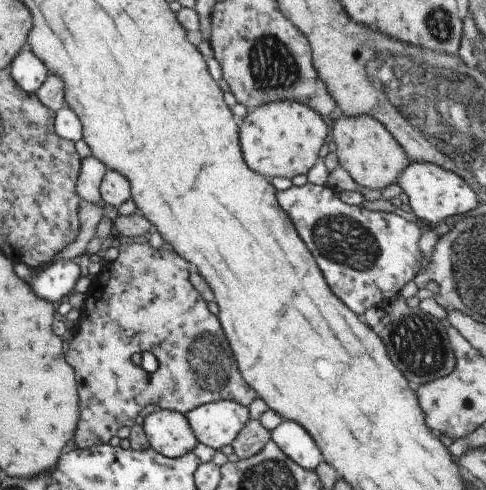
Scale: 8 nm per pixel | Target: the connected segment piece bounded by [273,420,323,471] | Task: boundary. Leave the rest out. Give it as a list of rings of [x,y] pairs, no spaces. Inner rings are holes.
[[[292,420],[285,421],[276,432],[273,440],[285,450],[286,454],[304,466],[306,470],[315,471],[323,462],[322,452],[310,437],[306,428]]]

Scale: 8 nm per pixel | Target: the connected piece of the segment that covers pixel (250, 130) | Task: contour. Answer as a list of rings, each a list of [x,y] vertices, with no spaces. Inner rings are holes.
[[[291,99],[266,103],[249,111],[242,123],[242,146],[250,168],[270,180],[306,175],[316,164],[328,136],[328,126],[318,114],[305,103]]]

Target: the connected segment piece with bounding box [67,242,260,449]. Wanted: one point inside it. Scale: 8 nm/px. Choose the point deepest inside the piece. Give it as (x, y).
(144, 301)

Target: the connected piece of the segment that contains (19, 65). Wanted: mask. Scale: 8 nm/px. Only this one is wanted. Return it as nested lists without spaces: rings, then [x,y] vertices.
[[[26,48],[17,56],[11,64],[11,72],[18,84],[21,84],[21,87],[30,94],[38,93],[52,74],[48,65],[34,54],[32,48]]]

